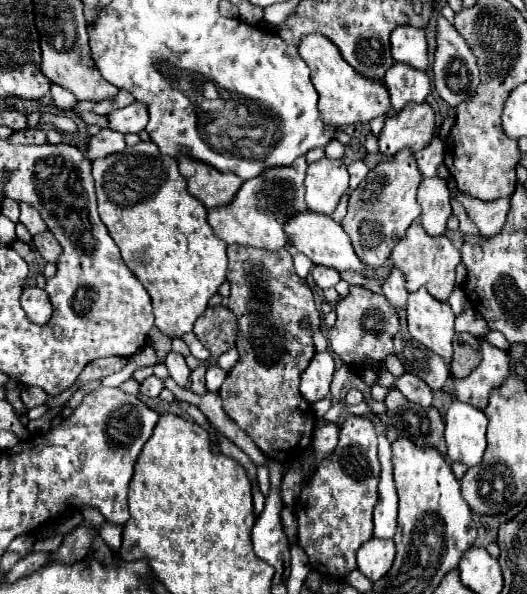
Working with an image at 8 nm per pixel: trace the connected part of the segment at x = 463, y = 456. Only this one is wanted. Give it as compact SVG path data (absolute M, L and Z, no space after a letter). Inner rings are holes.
M452 401L452 405L446 411L444 423L448 459L464 463L466 467L478 465L486 449L486 415L468 403Z

